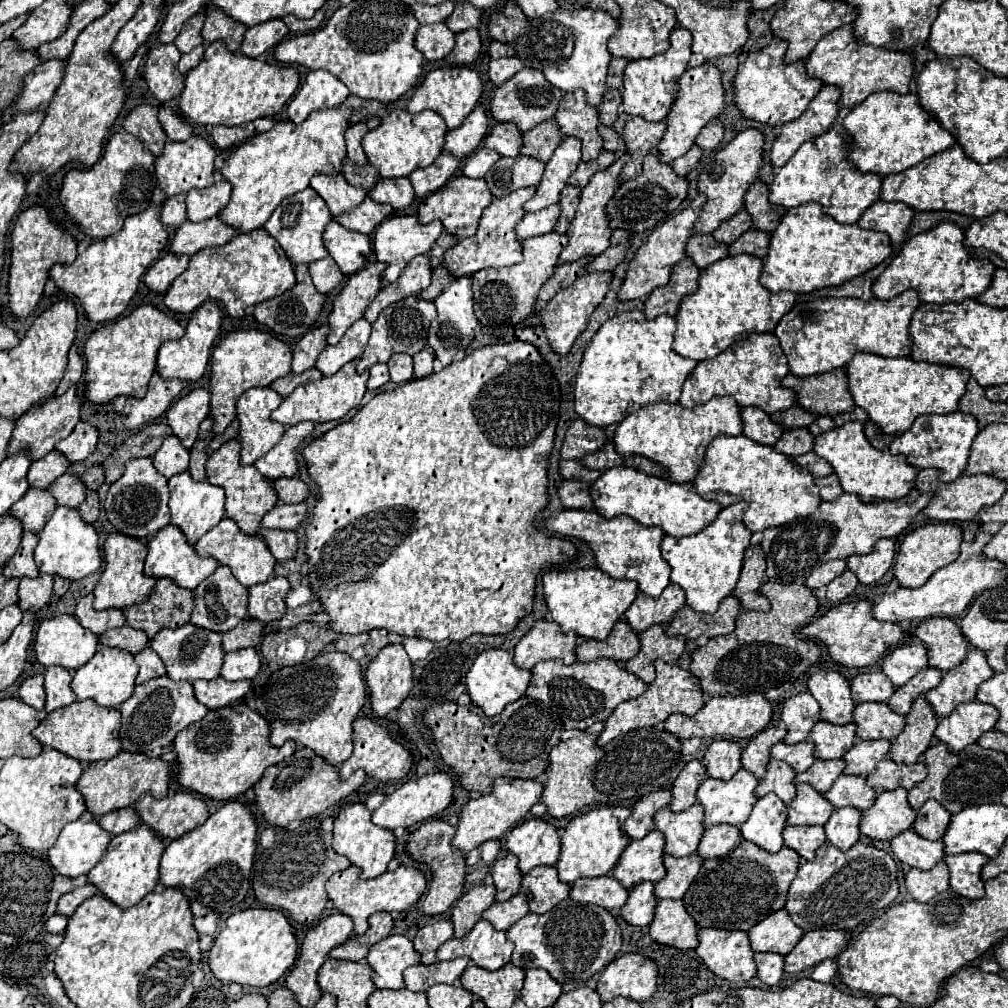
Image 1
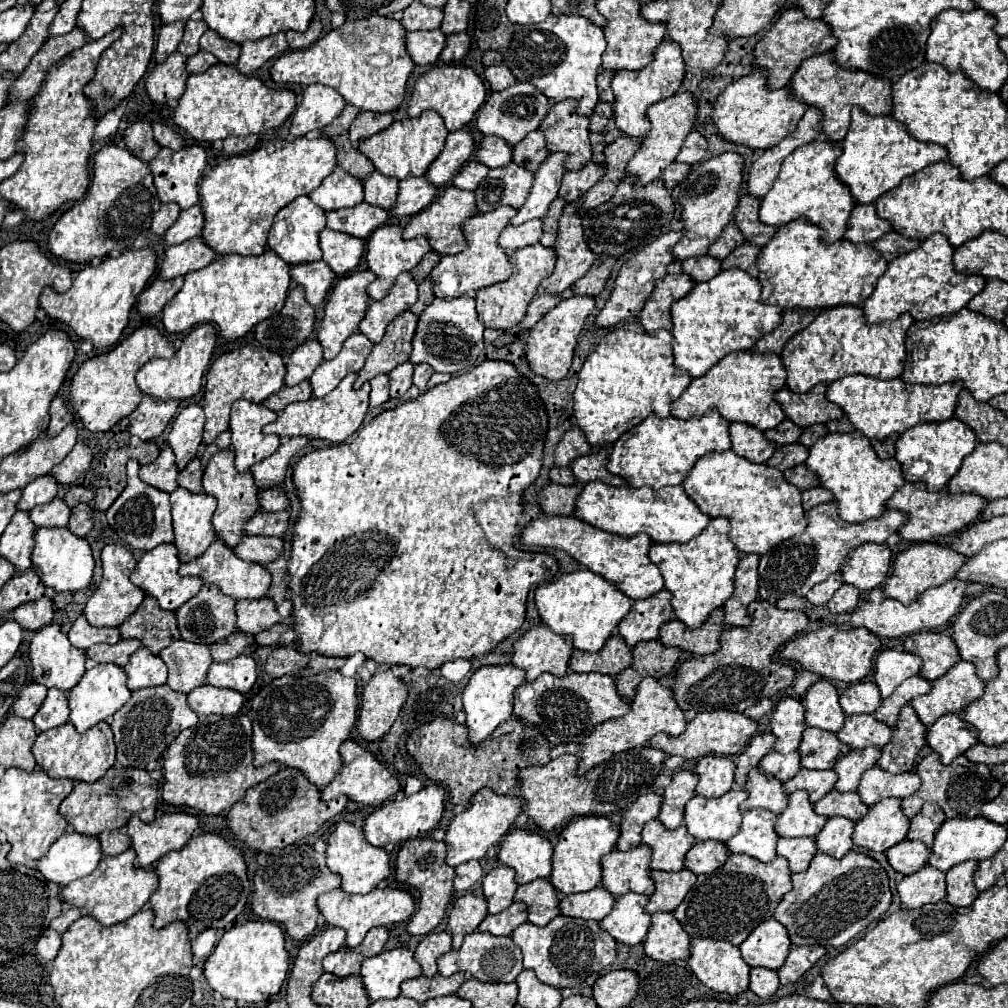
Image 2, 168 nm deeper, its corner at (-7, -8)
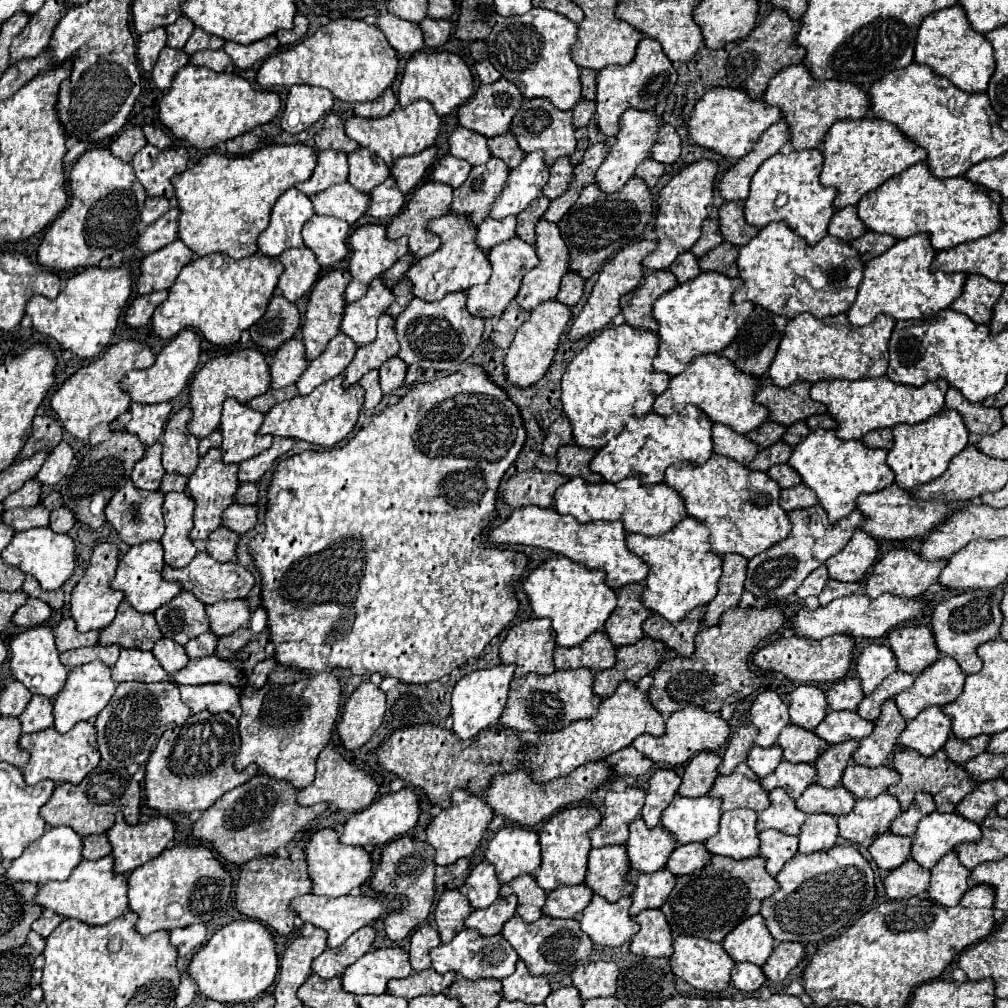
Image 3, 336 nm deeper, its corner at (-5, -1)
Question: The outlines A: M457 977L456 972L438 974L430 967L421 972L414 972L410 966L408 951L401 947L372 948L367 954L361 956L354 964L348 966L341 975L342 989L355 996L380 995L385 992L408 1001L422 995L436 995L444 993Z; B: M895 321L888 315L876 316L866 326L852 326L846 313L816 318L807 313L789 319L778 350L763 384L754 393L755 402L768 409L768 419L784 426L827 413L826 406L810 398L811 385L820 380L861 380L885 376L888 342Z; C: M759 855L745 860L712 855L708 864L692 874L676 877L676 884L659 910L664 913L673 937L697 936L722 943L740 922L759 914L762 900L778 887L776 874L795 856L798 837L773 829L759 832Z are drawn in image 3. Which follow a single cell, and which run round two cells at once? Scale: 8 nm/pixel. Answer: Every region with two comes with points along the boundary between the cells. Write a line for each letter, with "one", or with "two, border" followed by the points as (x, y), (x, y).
A: two, border (413, 971), (406, 977), (391, 979), (386, 984), (387, 991)
B: two, border (766, 379), (779, 387), (786, 387), (800, 380), (811, 384)
C: two, border (758, 855), (763, 857), (764, 867), (774, 877)

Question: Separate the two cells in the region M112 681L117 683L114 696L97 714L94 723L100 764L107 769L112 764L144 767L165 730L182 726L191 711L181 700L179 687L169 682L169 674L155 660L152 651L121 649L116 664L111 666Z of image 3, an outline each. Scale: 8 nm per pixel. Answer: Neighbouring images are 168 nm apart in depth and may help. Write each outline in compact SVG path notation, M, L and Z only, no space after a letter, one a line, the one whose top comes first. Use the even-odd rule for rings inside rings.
M121 649L116 664L111 666L112 681L156 683L169 681L169 674L155 660L152 651Z
M173 682L117 683L114 696L92 722L96 727L100 764L107 769L111 769L112 764L124 764L124 769L131 764L144 767L165 730L182 726L190 715L178 685Z

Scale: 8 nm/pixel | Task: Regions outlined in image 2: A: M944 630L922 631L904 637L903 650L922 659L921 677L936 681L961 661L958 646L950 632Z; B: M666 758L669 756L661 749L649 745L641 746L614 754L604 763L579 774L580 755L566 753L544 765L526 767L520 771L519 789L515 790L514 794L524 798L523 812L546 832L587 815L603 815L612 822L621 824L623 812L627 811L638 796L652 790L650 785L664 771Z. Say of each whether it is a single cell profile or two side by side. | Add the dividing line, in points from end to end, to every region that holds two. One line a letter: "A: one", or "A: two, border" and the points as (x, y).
A: one
B: one

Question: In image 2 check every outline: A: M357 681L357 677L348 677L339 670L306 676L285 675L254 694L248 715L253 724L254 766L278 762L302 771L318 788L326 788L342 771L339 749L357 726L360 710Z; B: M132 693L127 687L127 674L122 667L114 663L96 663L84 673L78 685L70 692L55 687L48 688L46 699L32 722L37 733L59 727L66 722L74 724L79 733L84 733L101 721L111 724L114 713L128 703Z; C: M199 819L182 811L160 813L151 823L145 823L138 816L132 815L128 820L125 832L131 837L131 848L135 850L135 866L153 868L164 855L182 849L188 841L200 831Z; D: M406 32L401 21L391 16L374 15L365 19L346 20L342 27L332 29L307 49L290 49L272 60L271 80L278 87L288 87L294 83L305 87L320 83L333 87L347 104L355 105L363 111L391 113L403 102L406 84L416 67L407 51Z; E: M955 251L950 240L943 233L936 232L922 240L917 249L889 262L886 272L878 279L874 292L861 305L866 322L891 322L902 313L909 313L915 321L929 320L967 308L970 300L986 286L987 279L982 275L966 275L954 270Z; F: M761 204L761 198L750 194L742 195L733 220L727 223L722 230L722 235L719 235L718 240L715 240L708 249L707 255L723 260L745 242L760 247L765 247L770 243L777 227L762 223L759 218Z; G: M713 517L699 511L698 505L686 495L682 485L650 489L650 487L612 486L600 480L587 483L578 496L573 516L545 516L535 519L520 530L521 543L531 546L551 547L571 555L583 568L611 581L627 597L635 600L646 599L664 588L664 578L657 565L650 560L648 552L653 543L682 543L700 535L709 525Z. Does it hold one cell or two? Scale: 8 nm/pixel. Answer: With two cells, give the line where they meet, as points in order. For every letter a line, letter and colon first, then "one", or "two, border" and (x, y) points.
A: one
B: two, border (68, 693), (69, 707), (69, 721)
C: one
D: one
E: one
F: two, border (733, 220), (740, 231), (746, 241)
G: two, border (572, 516), (585, 520), (608, 532), (624, 536), (644, 533), (653, 542)

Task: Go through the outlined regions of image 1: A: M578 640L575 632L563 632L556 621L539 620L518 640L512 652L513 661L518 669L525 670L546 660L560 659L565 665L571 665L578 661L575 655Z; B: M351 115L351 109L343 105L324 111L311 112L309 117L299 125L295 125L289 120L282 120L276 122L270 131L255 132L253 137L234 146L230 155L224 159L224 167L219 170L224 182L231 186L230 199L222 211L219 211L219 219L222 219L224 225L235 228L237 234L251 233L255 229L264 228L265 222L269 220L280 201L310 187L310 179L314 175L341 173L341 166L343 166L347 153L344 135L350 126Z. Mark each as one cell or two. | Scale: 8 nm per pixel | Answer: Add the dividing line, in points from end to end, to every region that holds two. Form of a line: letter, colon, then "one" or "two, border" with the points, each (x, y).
A: one
B: one

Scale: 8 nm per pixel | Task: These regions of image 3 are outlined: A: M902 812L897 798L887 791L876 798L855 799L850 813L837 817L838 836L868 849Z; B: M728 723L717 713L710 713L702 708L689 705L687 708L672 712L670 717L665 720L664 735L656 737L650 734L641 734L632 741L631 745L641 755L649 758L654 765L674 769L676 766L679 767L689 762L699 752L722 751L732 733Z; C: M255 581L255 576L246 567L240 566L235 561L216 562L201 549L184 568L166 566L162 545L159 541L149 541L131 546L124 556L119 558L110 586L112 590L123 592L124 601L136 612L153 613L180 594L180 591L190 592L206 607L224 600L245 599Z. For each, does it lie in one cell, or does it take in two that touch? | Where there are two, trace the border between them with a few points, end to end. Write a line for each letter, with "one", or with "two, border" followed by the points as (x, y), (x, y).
A: one
B: one
C: two, border (165, 565), (161, 569), (161, 575), (166, 580), (176, 581), (180, 585), (181, 590)

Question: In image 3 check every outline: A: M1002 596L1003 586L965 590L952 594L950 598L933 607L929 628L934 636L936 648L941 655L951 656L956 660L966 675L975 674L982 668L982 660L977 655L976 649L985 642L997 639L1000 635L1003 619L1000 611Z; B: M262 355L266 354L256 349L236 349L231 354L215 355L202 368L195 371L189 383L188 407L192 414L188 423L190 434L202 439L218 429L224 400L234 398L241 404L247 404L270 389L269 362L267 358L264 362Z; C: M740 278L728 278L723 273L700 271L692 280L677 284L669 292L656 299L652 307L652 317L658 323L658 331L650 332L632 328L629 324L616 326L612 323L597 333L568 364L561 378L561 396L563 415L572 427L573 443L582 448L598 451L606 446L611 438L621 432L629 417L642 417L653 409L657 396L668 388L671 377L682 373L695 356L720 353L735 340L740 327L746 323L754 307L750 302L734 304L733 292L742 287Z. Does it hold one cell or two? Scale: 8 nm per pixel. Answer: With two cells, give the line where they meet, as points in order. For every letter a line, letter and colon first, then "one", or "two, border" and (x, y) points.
A: one
B: one
C: two, border (657, 333), (657, 351), (651, 365), (656, 371), (665, 372), (671, 376)

